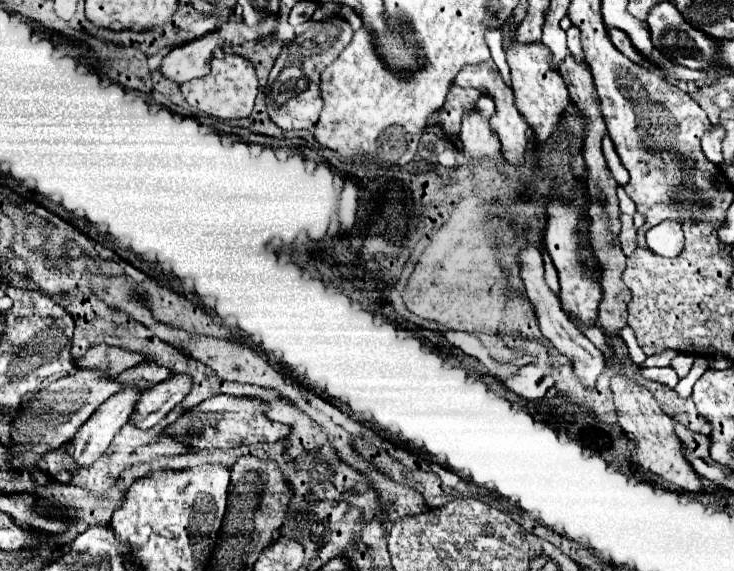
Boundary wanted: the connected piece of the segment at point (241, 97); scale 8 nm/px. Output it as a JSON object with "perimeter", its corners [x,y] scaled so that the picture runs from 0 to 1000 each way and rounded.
{"perimeter":[[[317,95],[317,98],[307,98],[304,105],[290,102],[287,126],[277,137],[252,144],[247,151],[247,158],[249,158],[252,175],[263,189],[268,189],[268,193],[274,193],[285,203],[296,203],[296,207],[304,207],[304,210],[339,207],[339,200],[345,193],[345,179],[353,165],[353,137],[347,130],[345,112],[337,102]]]}

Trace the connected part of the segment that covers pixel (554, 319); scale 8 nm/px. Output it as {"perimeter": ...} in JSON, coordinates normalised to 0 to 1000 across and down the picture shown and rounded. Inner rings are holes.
{"perimeter":[[[721,431],[718,438],[710,441],[710,462],[713,462],[713,469],[710,469],[710,490],[713,490],[713,497],[715,497],[715,508],[718,508],[721,525],[723,525],[726,536],[729,536],[729,550],[732,550],[734,574],[737,574],[740,588],[748,592],[748,595],[756,602],[756,609],[759,609],[762,616],[772,620],[772,623],[781,630],[781,637],[783,637],[783,655],[792,662],[792,669],[794,669],[800,680],[805,680],[805,676],[811,673],[813,658],[819,655],[822,641],[824,641],[822,620],[819,620],[819,616],[805,602],[805,595],[800,595],[800,592],[794,588],[794,581],[772,557],[772,550],[770,550],[770,546],[764,543],[764,536],[762,536],[762,522],[745,504],[745,497],[743,497],[743,490],[740,490],[740,455],[737,455],[737,441],[734,441],[732,434]]]}

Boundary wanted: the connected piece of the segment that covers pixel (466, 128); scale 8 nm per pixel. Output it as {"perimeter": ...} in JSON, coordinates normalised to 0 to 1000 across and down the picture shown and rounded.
{"perimeter":[[[666,168],[650,172],[647,193],[634,196],[634,203],[631,203],[625,242],[639,273],[644,273],[647,280],[674,277],[677,291],[683,291],[683,284],[680,284],[683,249],[677,245],[677,235],[672,231],[672,224],[666,217],[666,203],[672,200],[672,189],[674,186]]]}

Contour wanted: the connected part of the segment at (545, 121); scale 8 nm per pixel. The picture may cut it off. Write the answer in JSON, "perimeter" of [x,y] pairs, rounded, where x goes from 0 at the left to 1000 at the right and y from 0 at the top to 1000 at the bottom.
{"perimeter":[[[691,35],[685,53],[691,56],[685,88],[691,98],[691,112],[696,119],[696,154],[699,154],[702,182],[704,182],[704,189],[710,189],[710,200],[715,203],[718,217],[729,228],[732,245],[745,245],[753,235],[756,217],[762,214],[762,203],[767,200],[767,193],[775,182],[772,151],[764,137],[764,130],[753,119],[753,91],[748,91],[748,84],[743,84],[743,77],[704,74],[702,70],[704,46],[699,35]]]}

